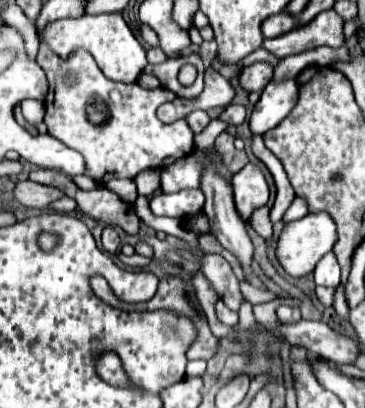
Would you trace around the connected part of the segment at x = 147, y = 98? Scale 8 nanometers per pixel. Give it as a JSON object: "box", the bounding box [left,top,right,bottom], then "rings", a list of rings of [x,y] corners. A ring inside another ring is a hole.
{"box":[36,49,194,185],"rings":[[[76,49],[66,59],[56,57],[54,53],[38,53],[36,57],[38,65],[44,69],[50,81],[50,93],[46,101],[46,117],[44,123],[48,125],[48,133],[62,141],[64,145],[80,151],[86,159],[86,177],[92,181],[104,185],[112,179],[134,179],[144,169],[164,169],[172,165],[176,159],[186,157],[194,151],[194,135],[188,129],[186,121],[176,121],[170,125],[164,125],[156,117],[156,109],[162,103],[172,101],[176,95],[164,87],[158,89],[144,89],[138,83],[116,83],[104,77],[104,73],[98,69],[94,57],[82,49]],[[66,71],[74,71],[78,75],[78,85],[68,87],[62,79]]]}

